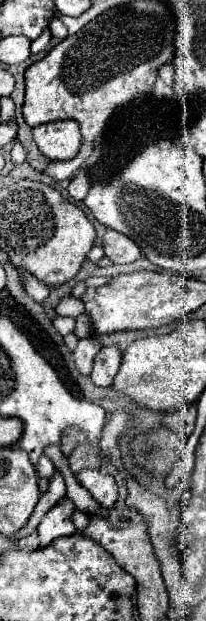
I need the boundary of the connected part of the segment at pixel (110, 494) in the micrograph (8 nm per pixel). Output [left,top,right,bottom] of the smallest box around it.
[79,469,119,509]

